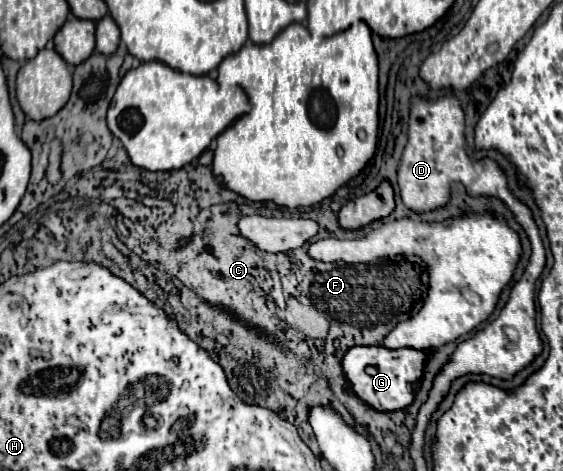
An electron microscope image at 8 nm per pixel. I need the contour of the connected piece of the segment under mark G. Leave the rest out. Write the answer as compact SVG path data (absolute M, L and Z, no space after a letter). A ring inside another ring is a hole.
M354 346L342 358L342 370L352 386L352 392L378 412L402 410L412 404L414 388L422 378L426 354L414 348L388 350L384 346Z

